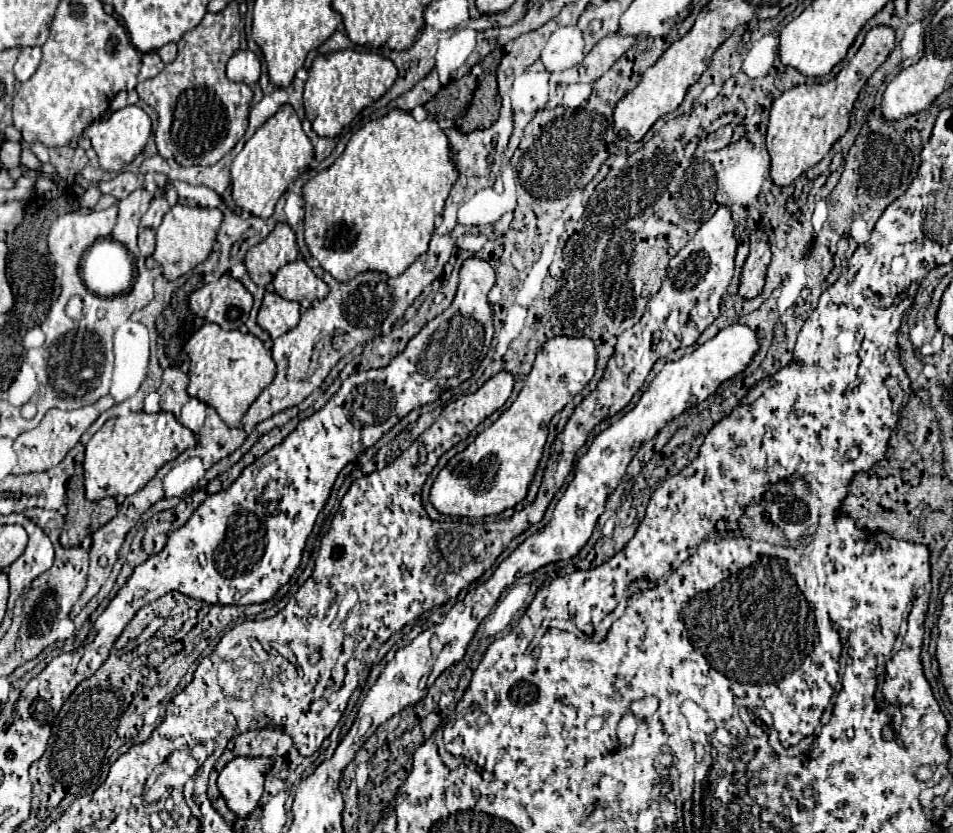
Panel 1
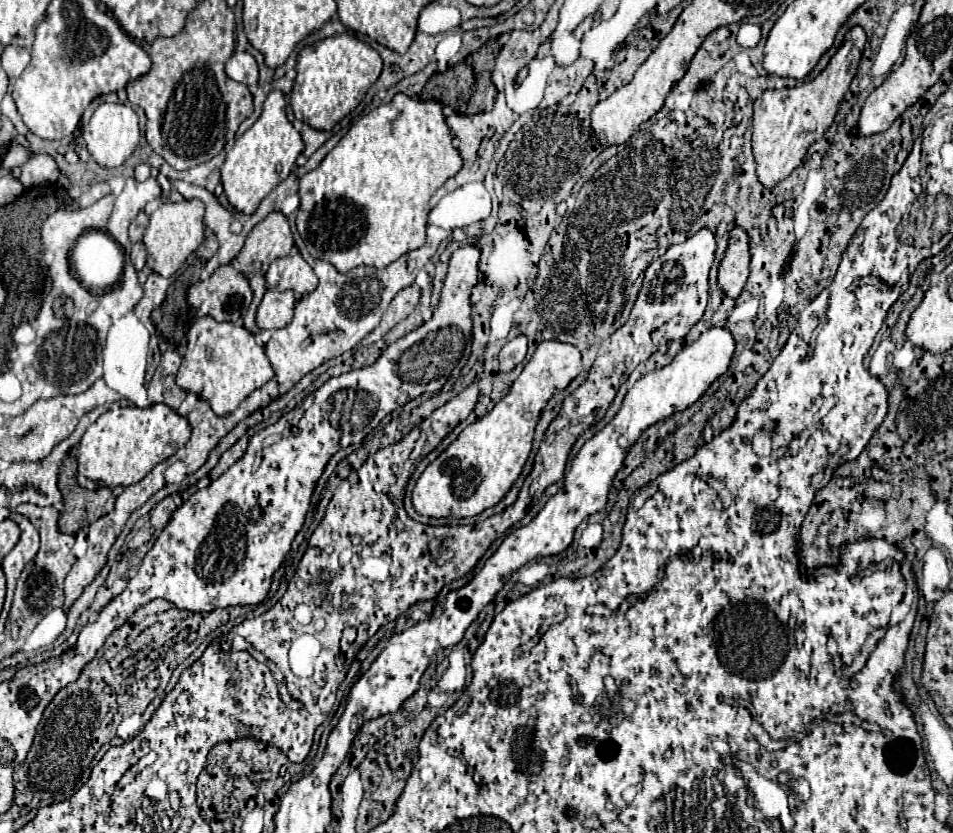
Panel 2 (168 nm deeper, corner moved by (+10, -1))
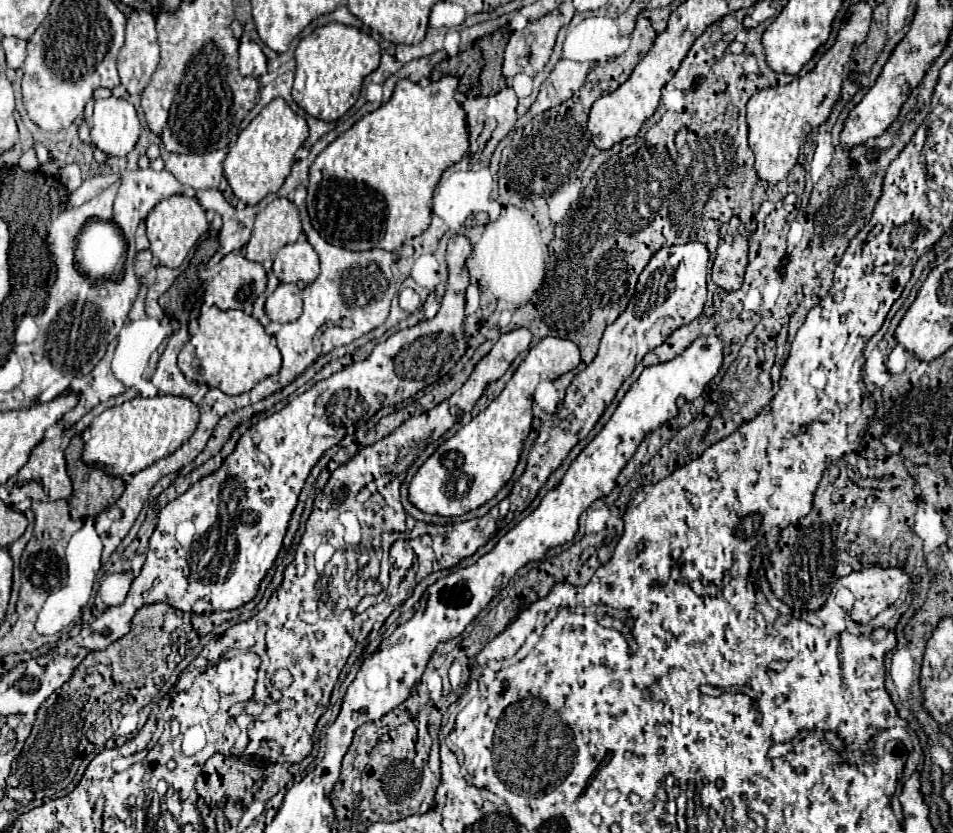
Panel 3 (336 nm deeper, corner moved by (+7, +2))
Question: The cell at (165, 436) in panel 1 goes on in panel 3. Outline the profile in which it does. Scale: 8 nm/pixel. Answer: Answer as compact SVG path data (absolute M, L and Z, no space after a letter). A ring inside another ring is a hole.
M154 396L154 398L136 398L130 402L124 402L120 406L112 406L104 410L100 416L96 416L90 424L90 440L84 444L82 460L84 464L98 464L104 470L110 472L110 476L124 476L124 474L138 474L140 470L152 466L164 456L170 456L176 452L196 430L198 426L198 406L192 404L188 398L180 396Z

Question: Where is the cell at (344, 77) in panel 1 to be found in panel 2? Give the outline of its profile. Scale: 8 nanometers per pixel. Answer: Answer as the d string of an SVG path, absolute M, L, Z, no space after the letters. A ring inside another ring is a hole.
M337 33L307 45L297 55L297 77L291 93L291 107L299 121L319 129L331 131L345 115L349 115L365 97L369 87L377 81L383 61L379 53L351 33Z

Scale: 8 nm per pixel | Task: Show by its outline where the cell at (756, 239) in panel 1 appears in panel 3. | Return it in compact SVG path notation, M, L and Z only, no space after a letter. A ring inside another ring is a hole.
M734 216L720 228L720 246L714 260L712 280L720 288L732 292L742 286L748 264L748 236L744 224Z

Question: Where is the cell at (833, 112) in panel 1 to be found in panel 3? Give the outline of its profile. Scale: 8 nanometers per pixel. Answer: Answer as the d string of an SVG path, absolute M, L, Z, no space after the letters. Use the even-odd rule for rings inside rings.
M864 2L854 4L850 8L850 18L840 28L834 46L820 58L812 72L786 86L764 88L748 100L748 142L756 156L756 172L762 180L770 184L784 180L794 168L798 160L798 148L804 144L806 136L828 120L842 92L844 66L850 62L856 48L866 40L870 20L872 8Z

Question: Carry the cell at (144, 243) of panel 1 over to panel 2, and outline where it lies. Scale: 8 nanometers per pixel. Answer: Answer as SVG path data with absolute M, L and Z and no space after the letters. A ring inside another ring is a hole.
M135 243L133 249L131 249L131 263L137 271L141 271L145 267L145 261L147 261L147 249L143 243Z

